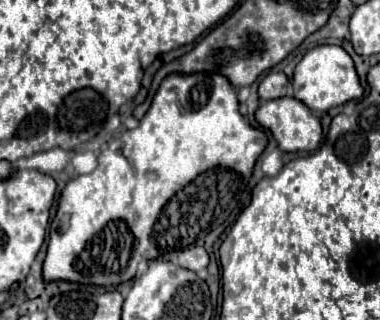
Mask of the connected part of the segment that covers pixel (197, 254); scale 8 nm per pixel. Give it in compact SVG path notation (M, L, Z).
M191 246L179 254L179 266L187 268L187 270L199 272L199 270L207 268L207 264L209 264L209 254L205 252L205 248Z

